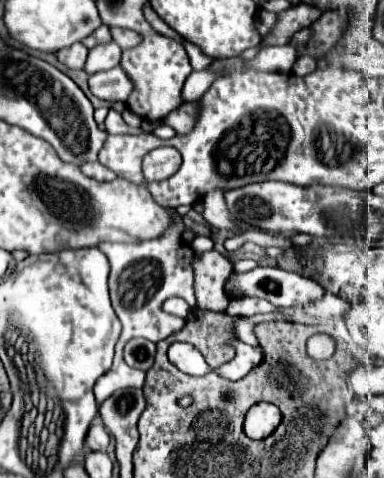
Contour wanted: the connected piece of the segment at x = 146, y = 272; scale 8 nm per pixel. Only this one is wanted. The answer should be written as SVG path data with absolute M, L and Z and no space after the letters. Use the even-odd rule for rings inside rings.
M176 224L170 228L164 236L156 240L144 240L138 244L110 244L104 242L98 248L106 254L110 260L110 298L112 298L112 308L116 316L122 322L122 334L116 344L116 354L114 354L114 364L110 372L98 378L98 384L94 386L94 396L96 402L104 402L114 390L126 388L126 386L144 386L146 372L128 368L128 364L122 360L122 348L130 338L146 338L150 342L158 342L168 338L170 334L178 332L182 328L182 322L166 314L162 310L164 300L172 296L184 298L192 308L196 308L196 296L194 296L194 270L192 270L192 260L194 260L194 250L180 238L184 224Z

